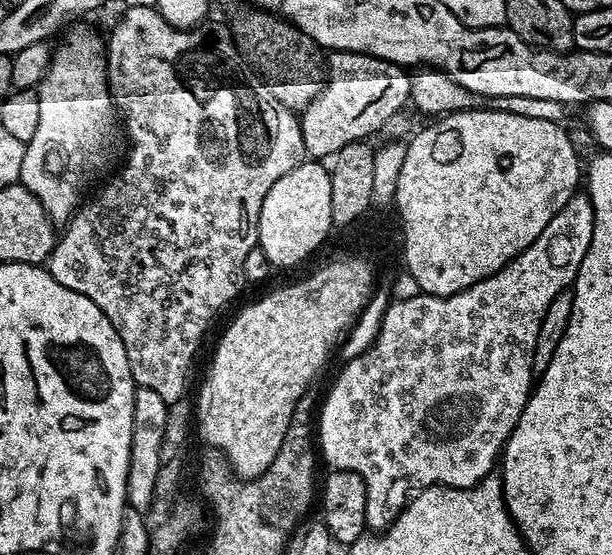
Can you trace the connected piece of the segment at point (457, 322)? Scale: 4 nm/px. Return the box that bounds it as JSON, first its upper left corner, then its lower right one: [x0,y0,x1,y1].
[316,192,594,531]

